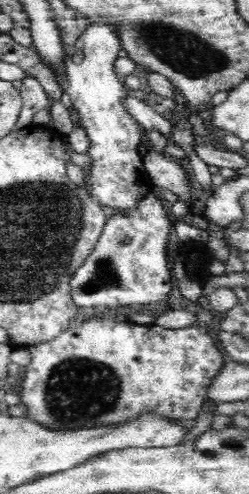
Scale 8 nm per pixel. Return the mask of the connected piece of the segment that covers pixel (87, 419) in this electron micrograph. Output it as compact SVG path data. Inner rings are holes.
M106 308L106 314L93 316L77 323L71 320L67 330L64 330L59 336L51 340L31 345L28 350L31 354L31 362L22 368L23 381L21 382L21 399L27 407L25 418L42 424L45 428L58 430L59 432L73 432L73 430L81 430L81 428L93 428L93 426L111 426L111 424L123 424L123 422L131 422L133 418L137 418L141 412L156 414L157 416L166 416L167 418L183 418L185 420L194 420L199 415L199 410L203 408L205 402L207 387L210 385L212 378L223 368L225 364L225 354L222 350L215 347L213 338L205 330L205 325L194 325L189 328L179 328L177 332L167 333L163 327L157 324L140 325L132 323L124 319L121 314L121 308Z

